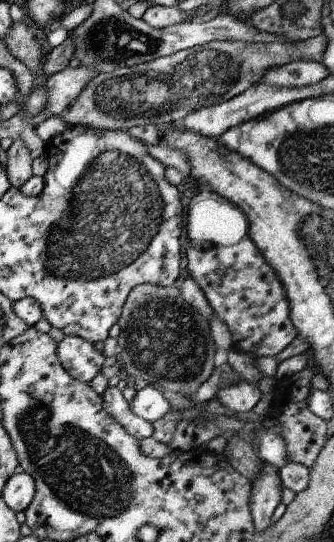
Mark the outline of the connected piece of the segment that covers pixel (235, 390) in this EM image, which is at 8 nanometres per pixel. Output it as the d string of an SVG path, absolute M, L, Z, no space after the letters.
M239 379L236 384L232 384L225 389L218 391L218 399L229 413L243 413L257 408L257 402L261 399L261 391L257 385L249 384L245 379Z

